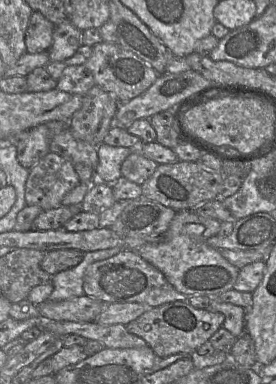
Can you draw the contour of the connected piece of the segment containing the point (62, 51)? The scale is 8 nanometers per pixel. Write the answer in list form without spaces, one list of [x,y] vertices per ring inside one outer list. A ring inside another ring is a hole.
[[[67,18],[55,26],[52,46],[48,50],[50,62],[65,62],[82,44],[82,31]]]

